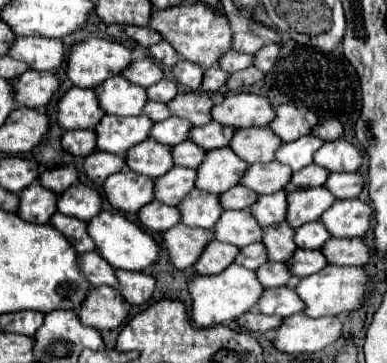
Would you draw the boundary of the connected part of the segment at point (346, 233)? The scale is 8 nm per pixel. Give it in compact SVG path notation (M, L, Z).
M337 200L323 216L323 224L335 238L355 238L365 236L371 224L371 206L355 200Z

